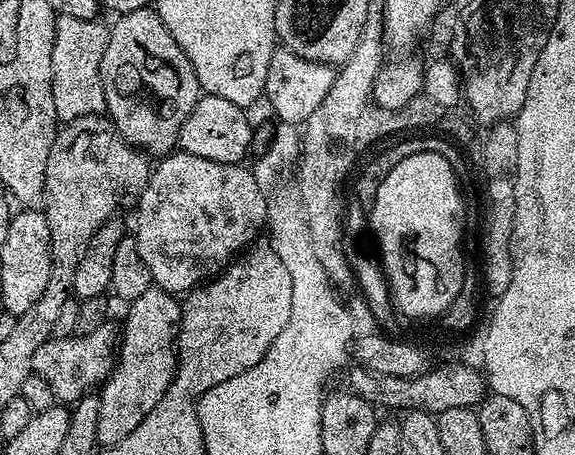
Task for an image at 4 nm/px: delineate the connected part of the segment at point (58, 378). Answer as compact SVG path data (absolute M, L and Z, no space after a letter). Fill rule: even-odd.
M110 323L102 324L92 334L77 337L75 335L46 341L32 355L32 367L37 376L52 387L55 398L62 403L73 403L81 397L87 396L89 385L101 386L102 382L110 376L114 370L116 360L116 342L120 333ZM67 401L67 402L66 402Z

